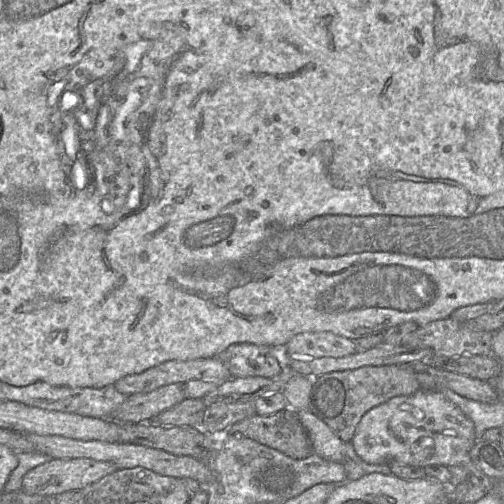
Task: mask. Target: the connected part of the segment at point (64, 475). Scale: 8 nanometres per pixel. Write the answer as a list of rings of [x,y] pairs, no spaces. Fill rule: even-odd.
[[[55,458],[29,470],[23,477],[21,491],[41,496],[79,491],[117,469],[110,462],[90,458]]]

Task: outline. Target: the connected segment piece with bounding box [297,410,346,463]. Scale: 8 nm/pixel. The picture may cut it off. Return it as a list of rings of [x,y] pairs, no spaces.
[[[297,411],[300,422],[308,433],[314,453],[331,462],[346,459],[345,442],[322,420],[308,411]]]

